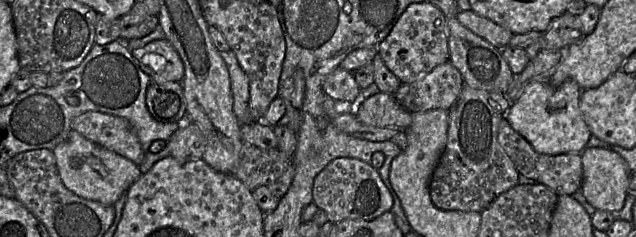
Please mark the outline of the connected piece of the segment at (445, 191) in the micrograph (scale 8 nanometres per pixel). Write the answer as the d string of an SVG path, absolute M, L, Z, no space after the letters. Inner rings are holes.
M464 84L450 107L446 147L438 161L430 181L430 197L433 205L442 210L482 212L499 195L518 183L519 172L498 142L498 128L510 101L500 91L487 92Z

